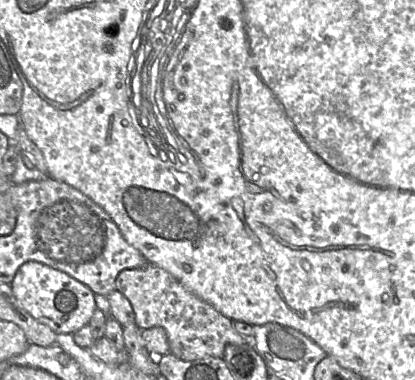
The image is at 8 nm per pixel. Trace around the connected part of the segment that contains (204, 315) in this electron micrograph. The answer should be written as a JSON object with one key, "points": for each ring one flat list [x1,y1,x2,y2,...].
{"points":[[146,263,140,268,124,269,116,277,115,286,131,303,135,324,142,330,162,327,167,334,169,352,184,361,222,358,228,344,244,344,247,338,233,327,233,321,203,301,166,270]]}

